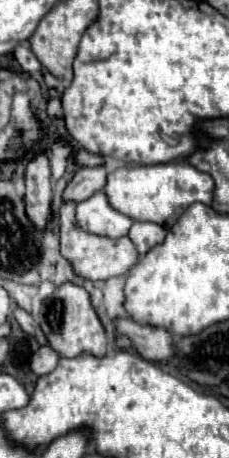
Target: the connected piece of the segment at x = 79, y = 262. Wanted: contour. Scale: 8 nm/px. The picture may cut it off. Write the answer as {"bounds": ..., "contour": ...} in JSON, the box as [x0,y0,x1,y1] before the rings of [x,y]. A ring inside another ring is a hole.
{"bounds":[59,201,139,281],"contour":[[[65,201],[59,209],[59,215],[61,215],[61,255],[67,261],[71,261],[73,269],[77,269],[77,273],[81,273],[81,277],[91,279],[91,281],[127,275],[127,271],[139,261],[139,253],[137,253],[133,241],[129,237],[111,239],[111,237],[101,237],[101,235],[93,235],[93,233],[83,231],[75,221],[75,205],[77,205],[75,201]]]}

